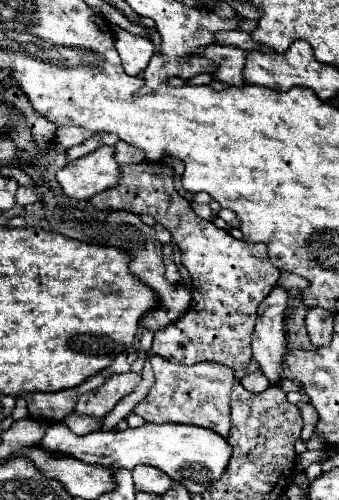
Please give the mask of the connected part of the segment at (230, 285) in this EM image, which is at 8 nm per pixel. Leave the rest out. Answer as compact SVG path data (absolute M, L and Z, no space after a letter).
M123 164L121 174L119 174L119 184L115 188L103 190L91 198L91 204L99 210L105 208L115 208L115 210L129 210L135 214L151 214L159 224L163 224L169 232L173 242L179 246L183 254L183 266L191 274L191 308L187 314L183 314L177 322L161 328L155 332L153 338L153 354L165 356L171 362L181 362L181 364L197 364L203 360L219 362L235 370L235 374L241 374L247 370L251 362L251 332L253 324L257 318L257 306L261 300L273 290L279 278L279 270L271 264L269 254L265 244L261 242L245 242L233 238L229 232L217 228L213 222L199 218L193 210L191 204L181 198L175 190L169 192L169 180L173 180L173 170L163 166L163 164Z

